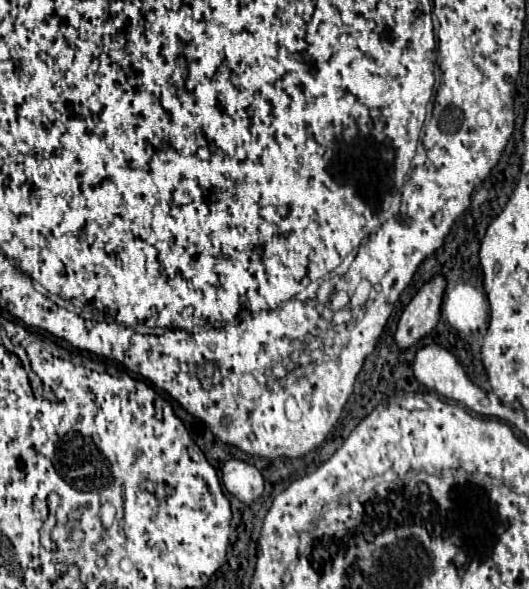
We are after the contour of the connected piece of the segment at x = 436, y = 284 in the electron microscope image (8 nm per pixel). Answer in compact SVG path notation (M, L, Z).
M437 276L431 282L427 282L407 304L395 332L395 344L401 350L415 346L421 338L433 332L433 328L441 318L439 310L441 310L443 290L445 290L445 278Z

